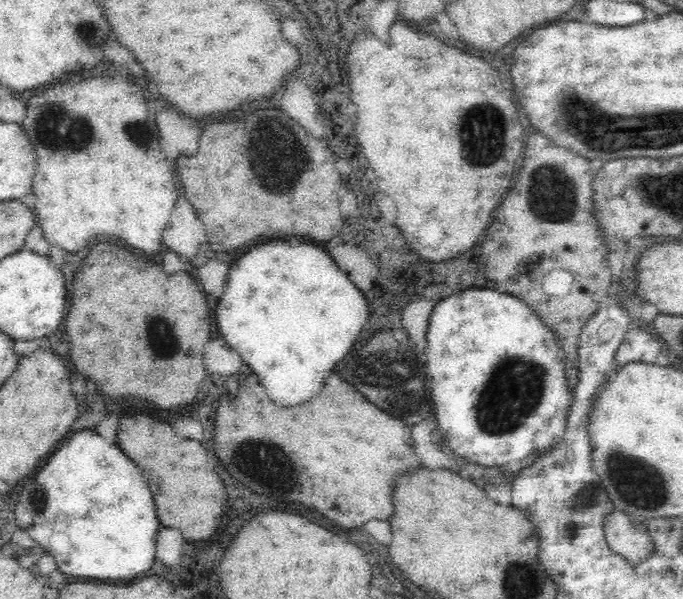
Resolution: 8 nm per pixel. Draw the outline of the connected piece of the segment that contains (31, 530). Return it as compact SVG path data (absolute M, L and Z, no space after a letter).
M90 430L68 436L44 466L22 482L15 516L19 527L39 544L38 550L52 555L58 570L67 576L126 582L138 578L154 564L158 518L148 482L142 470L118 446L106 444Z

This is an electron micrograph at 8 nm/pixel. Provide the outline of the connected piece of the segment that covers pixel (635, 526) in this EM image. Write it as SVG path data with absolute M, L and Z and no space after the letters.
M624 512L608 514L603 522L604 539L610 550L622 555L632 567L640 564L655 549L652 537L634 518Z

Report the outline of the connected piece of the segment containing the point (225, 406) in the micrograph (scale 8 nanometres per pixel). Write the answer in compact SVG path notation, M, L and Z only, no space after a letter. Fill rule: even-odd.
M254 374L246 380L250 382L248 394L244 394L246 388L242 384L242 394L222 396L214 424L216 454L236 480L252 488L254 492L274 494L278 500L314 506L318 512L326 514L332 522L344 528L356 528L372 518L388 520L392 516L394 478L412 472L412 468L424 467L422 460L414 454L410 426L386 414L384 410L378 410L376 404L366 400L338 374L332 374L332 378L328 378L318 398L310 400L306 406L292 408L276 406L266 396L264 386L258 382ZM248 438L256 438L256 444L248 444Z

